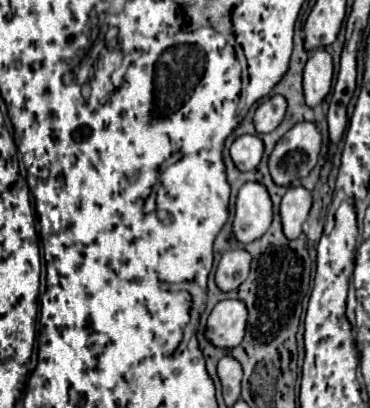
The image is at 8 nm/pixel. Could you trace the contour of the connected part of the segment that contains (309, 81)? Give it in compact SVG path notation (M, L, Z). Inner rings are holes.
M324 49L310 53L304 67L304 101L308 107L316 107L330 93L332 85L332 57Z

